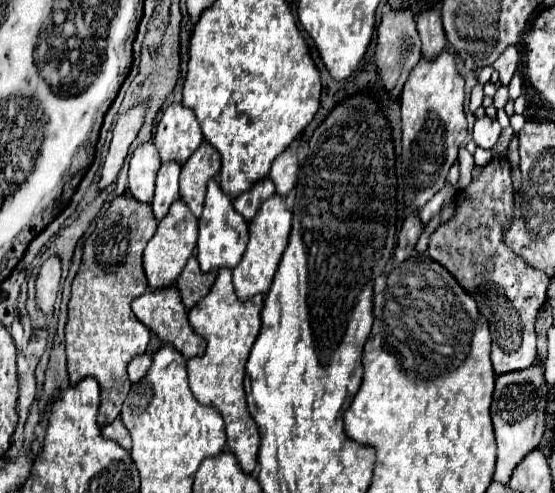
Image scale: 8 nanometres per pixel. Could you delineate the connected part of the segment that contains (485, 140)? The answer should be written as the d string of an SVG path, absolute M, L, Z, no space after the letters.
M482 117L482 119L476 119L472 137L474 137L478 147L492 149L496 145L496 141L500 139L500 133L502 133L502 127L500 127L500 123L496 119Z

